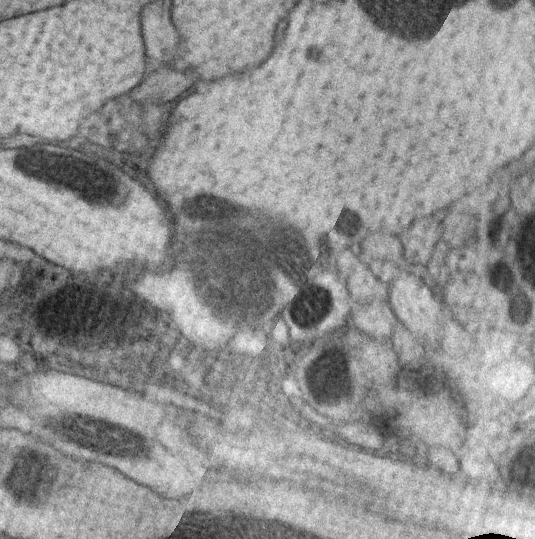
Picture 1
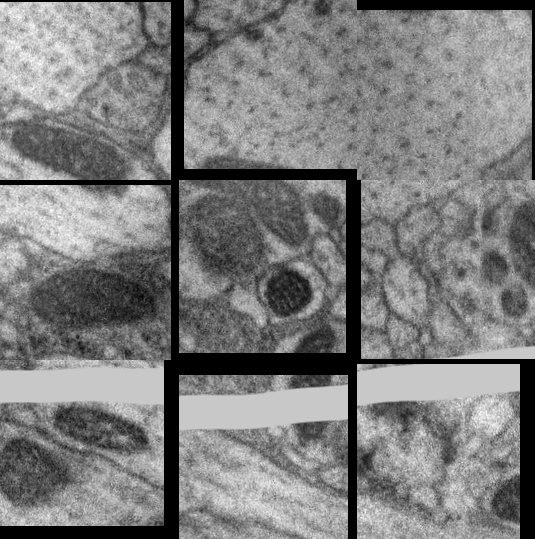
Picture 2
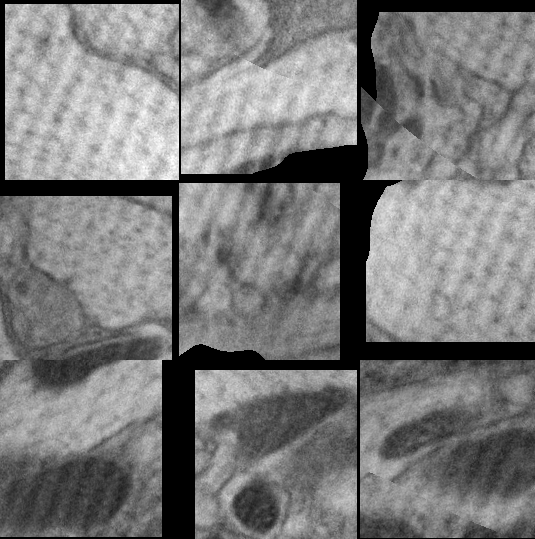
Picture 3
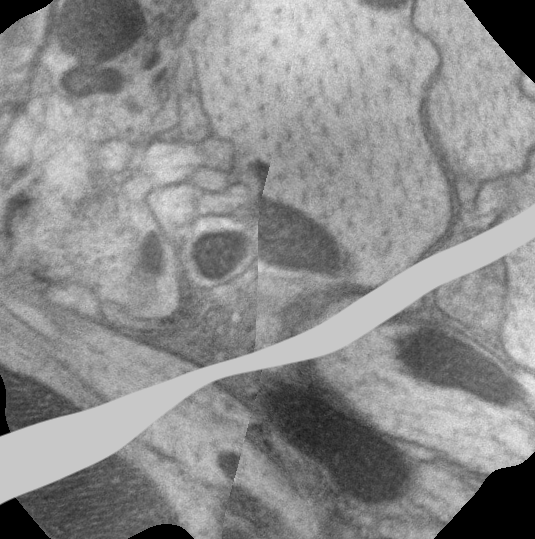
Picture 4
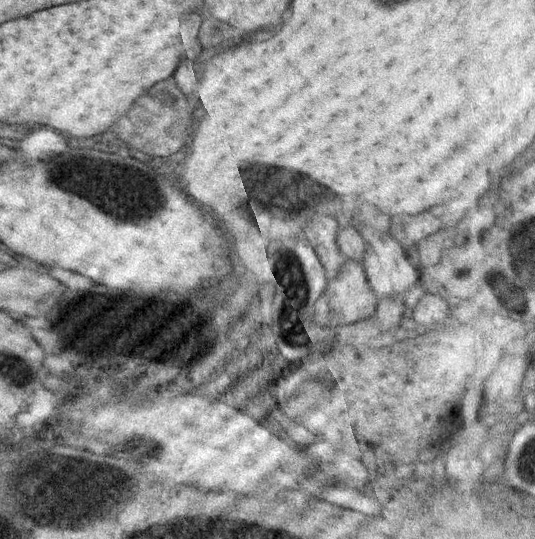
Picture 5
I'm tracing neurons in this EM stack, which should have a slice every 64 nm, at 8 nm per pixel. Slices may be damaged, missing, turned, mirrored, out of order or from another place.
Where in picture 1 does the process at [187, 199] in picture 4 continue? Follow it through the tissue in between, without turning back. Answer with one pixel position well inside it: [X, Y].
[377, 321]

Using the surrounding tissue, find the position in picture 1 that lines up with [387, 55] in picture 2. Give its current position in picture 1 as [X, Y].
[386, 81]

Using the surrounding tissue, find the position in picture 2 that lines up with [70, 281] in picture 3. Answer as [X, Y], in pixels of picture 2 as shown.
[104, 65]

